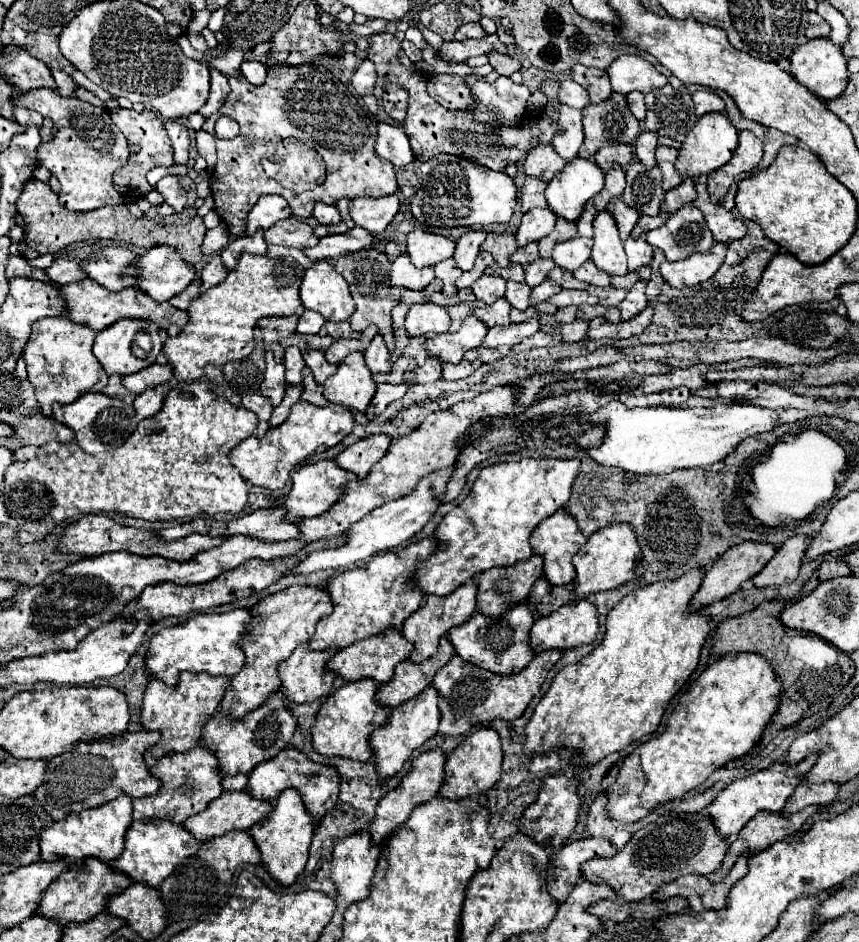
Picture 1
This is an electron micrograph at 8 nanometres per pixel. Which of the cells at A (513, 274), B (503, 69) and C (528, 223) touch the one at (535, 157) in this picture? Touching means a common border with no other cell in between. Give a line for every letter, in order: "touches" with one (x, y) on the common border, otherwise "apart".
A: apart
B: apart
C: apart

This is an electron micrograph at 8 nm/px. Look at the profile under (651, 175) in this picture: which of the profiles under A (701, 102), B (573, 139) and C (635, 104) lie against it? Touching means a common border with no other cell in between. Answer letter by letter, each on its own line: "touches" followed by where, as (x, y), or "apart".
A: apart
B: apart
C: apart

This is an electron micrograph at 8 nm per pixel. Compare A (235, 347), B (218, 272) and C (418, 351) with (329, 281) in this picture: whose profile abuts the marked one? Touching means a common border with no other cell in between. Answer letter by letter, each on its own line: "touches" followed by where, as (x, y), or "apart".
A: touches (299, 291)
B: apart
C: apart

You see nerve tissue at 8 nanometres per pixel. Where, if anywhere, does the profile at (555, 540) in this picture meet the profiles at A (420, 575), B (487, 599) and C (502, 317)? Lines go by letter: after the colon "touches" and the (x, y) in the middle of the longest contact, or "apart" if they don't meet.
A: touches (539, 524)
B: touches (542, 562)
C: apart

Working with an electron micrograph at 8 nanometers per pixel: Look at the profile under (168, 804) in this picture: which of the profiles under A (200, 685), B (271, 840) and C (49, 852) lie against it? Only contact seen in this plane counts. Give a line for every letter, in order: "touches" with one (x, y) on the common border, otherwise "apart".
A: touches (174, 752)
B: apart
C: touches (131, 809)

